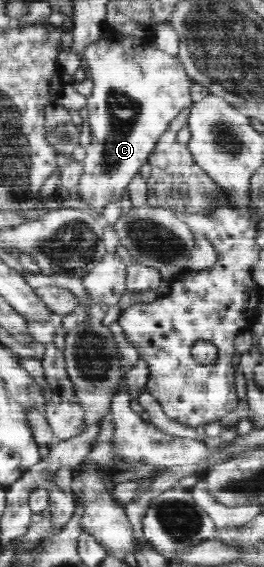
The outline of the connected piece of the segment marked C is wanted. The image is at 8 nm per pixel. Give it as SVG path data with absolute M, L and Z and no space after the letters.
M105 32L103 37L90 43L81 53L87 75L92 79L92 92L86 99L89 111L89 129L93 139L86 147L87 155L81 162L84 166L83 177L79 183L79 195L93 209L101 211L107 203L119 204L125 189L140 173L140 166L148 162L148 158L157 146L163 133L167 131L171 121L183 109L191 108L191 86L193 82L184 72L177 56L162 52L155 46L154 34L145 36L123 36L117 32Z

